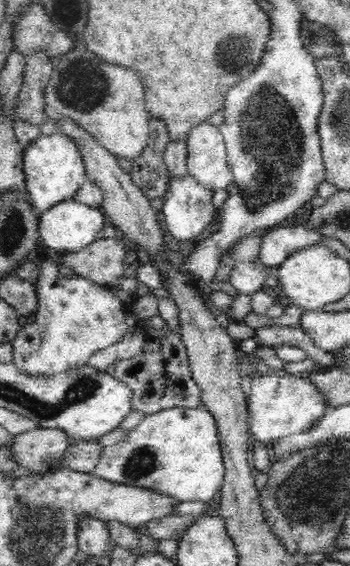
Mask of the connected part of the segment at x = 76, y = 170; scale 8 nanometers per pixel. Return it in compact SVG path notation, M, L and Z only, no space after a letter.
M60 132L52 135L42 135L30 149L26 149L28 187L33 202L40 213L54 209L54 206L74 200L89 179L80 150L72 137Z

